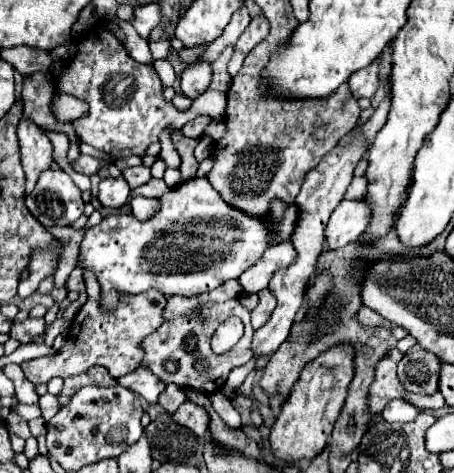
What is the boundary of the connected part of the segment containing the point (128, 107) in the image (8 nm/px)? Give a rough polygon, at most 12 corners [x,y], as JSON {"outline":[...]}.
{"outline":[[98,23],[56,77],[88,103],[78,139],[112,155],[144,155],[168,127],[222,121],[226,93],[190,111],[164,99],[136,63]]}

